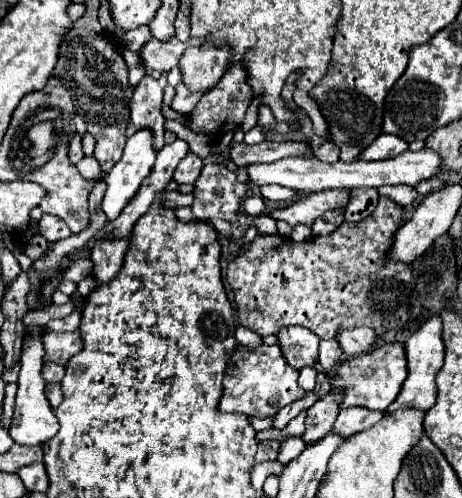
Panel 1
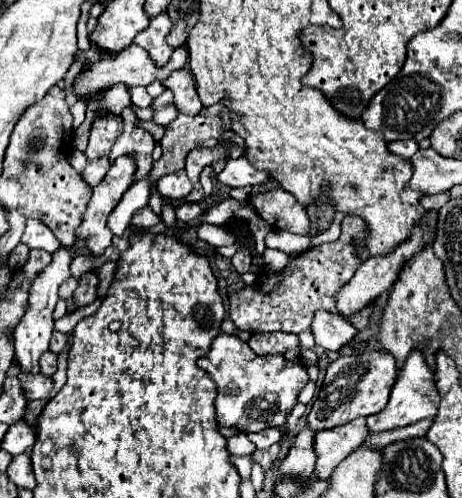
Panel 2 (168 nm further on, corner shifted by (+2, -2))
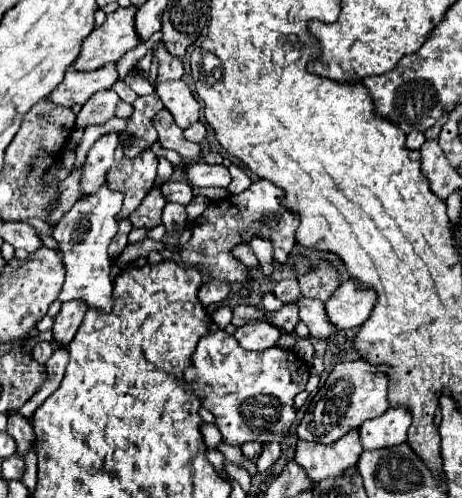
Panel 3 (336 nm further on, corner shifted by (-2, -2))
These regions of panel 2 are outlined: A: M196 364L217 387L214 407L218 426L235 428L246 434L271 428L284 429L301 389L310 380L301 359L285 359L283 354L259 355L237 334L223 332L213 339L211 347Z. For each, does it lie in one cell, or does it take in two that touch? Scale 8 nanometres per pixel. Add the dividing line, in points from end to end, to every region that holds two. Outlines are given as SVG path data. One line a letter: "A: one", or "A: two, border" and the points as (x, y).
A: one

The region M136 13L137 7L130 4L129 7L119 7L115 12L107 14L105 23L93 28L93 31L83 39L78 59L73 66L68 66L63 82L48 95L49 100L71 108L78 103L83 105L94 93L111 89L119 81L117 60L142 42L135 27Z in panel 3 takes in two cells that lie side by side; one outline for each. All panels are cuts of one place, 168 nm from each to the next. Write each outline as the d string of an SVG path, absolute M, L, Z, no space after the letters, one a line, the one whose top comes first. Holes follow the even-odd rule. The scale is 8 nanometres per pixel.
M119 7L107 14L105 23L83 39L78 59L73 68L79 71L94 71L106 63L116 63L122 55L141 43L135 27L137 7Z
M106 63L94 71L79 71L68 66L63 82L58 84L48 98L57 105L71 108L78 103L83 105L94 93L111 89L117 81L117 63Z

